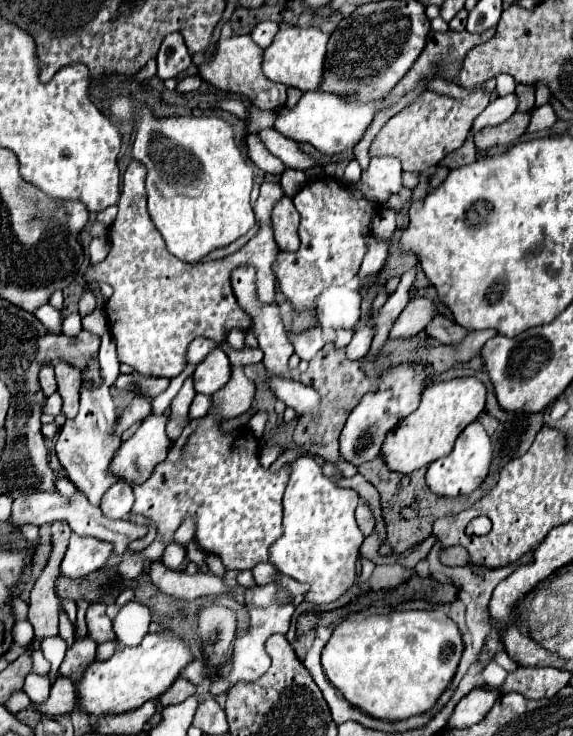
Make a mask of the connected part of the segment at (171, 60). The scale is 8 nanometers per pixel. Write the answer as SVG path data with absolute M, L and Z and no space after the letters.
M171 33L169 37L165 37L157 53L157 75L161 79L169 79L185 71L189 65L191 55L187 51L185 41L181 39L181 33Z

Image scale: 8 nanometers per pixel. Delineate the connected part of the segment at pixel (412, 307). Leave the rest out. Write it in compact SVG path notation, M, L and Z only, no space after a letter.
M413 297L389 331L389 339L409 339L427 327L433 317L441 315L429 297Z

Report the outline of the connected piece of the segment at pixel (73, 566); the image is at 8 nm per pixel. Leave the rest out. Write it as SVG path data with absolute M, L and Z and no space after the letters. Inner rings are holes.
M71 535L67 553L61 563L61 575L63 577L85 577L97 569L103 567L107 557L111 555L113 545L105 541L97 541L93 537L79 537Z

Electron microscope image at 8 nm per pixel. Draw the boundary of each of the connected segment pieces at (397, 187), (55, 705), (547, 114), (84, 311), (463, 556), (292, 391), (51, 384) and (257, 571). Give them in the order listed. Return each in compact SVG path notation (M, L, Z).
M375 157L371 159L369 169L363 171L361 181L351 185L351 189L355 189L355 195L367 197L375 203L385 203L391 195L403 189L401 175L403 169L397 157Z
M59 677L51 687L49 699L45 703L33 705L33 707L45 715L57 717L57 715L71 713L75 709L75 705L77 705L77 697L75 697L75 689L73 689L73 681L67 677Z
M543 105L543 107L535 107L531 113L531 123L529 123L529 131L541 131L541 129L549 129L553 123L557 121L551 105Z
M93 290L85 292L79 301L79 313L83 317L96 308L96 295Z
M451 547L451 549L441 549L441 561L445 565L469 565L467 551L463 547Z
M267 377L267 383L277 399L281 399L287 407L295 409L297 417L303 417L303 415L317 417L319 415L321 397L313 387L305 387L299 381L285 381L277 377L275 379Z
M43 365L41 371L39 371L39 385L43 389L43 393L49 397L57 391L57 385L55 385L55 375L53 375L53 367L51 365Z
M267 561L267 563L259 563L259 565L253 569L253 577L255 577L257 585L267 585L267 583L277 581L277 575L275 575L275 573L277 573L277 571L275 571L273 565L269 565L269 561Z

